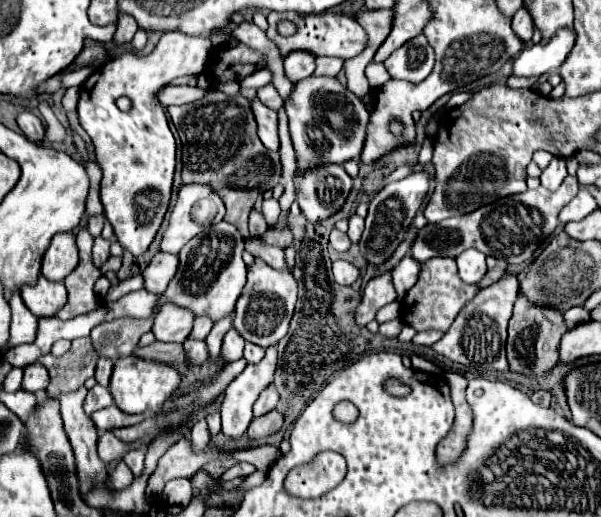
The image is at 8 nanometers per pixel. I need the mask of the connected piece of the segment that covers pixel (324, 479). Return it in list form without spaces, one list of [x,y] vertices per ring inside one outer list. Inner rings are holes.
[[[319,453],[311,465],[303,465],[285,479],[285,491],[293,497],[311,499],[327,493],[345,477],[345,461],[339,453]]]

